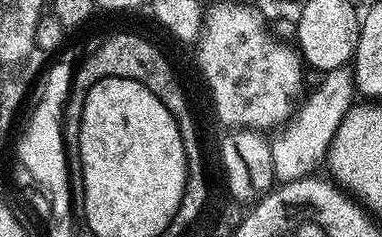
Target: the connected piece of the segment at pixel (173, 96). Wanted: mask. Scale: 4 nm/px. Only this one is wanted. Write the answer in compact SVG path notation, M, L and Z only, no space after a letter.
M128 32L128 34L114 34L107 42L102 42L86 59L77 63L74 71L74 79L70 82L70 94L66 98L66 103L62 109L62 139L64 140L64 156L67 160L68 180L70 181L71 210L78 206L78 190L84 190L84 168L80 160L80 140L78 139L78 125L84 116L84 100L88 92L100 80L105 78L131 78L137 80L142 78L140 84L146 82L144 88L172 112L176 124L180 128L180 140L184 144L186 153L186 181L190 186L198 186L202 190L202 184L208 180L208 174L202 171L202 146L198 143L198 126L194 123L194 118L190 115L190 106L186 103L187 91L181 90L175 85L175 80L167 70L171 59L165 53L155 53L147 46L146 41L138 41L138 32Z

